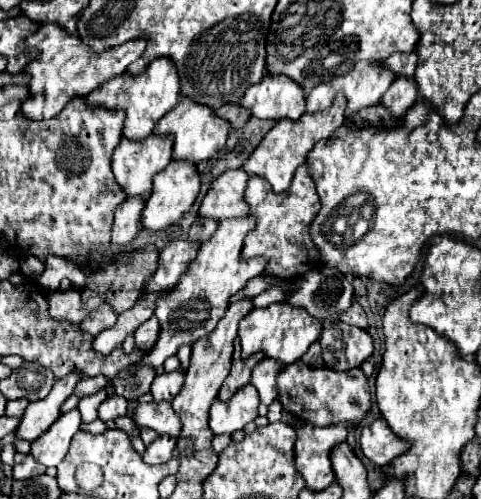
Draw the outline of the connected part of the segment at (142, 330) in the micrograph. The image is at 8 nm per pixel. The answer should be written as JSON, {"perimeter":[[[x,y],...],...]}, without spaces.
{"perimeter":[[[150,317],[146,323],[142,323],[136,329],[136,333],[134,333],[134,347],[140,349],[140,351],[150,349],[156,343],[156,339],[158,339],[158,331],[160,331],[158,319],[156,317]]]}

